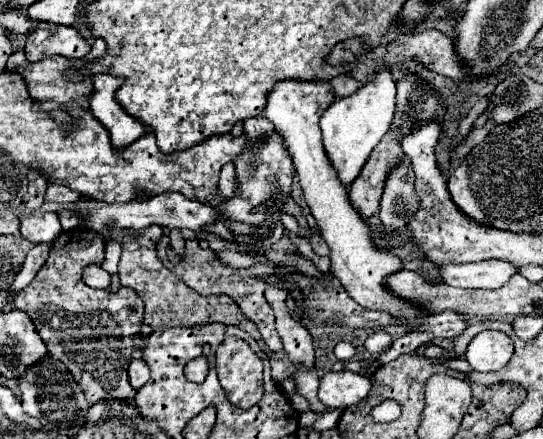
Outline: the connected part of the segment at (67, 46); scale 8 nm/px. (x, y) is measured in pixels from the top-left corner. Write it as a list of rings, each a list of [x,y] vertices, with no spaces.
[[[40,22],[32,34],[28,34],[26,40],[26,58],[28,62],[38,62],[44,56],[66,56],[66,58],[84,58],[90,52],[90,42],[72,26],[62,26],[62,24],[50,24],[50,22]]]

